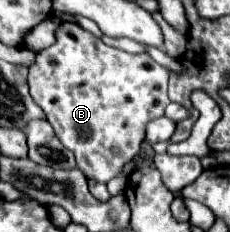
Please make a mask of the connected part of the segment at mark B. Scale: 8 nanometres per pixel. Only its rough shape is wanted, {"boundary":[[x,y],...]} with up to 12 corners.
{"boundary":[[69,22],[31,96],[103,184],[163,116],[167,68]]}

